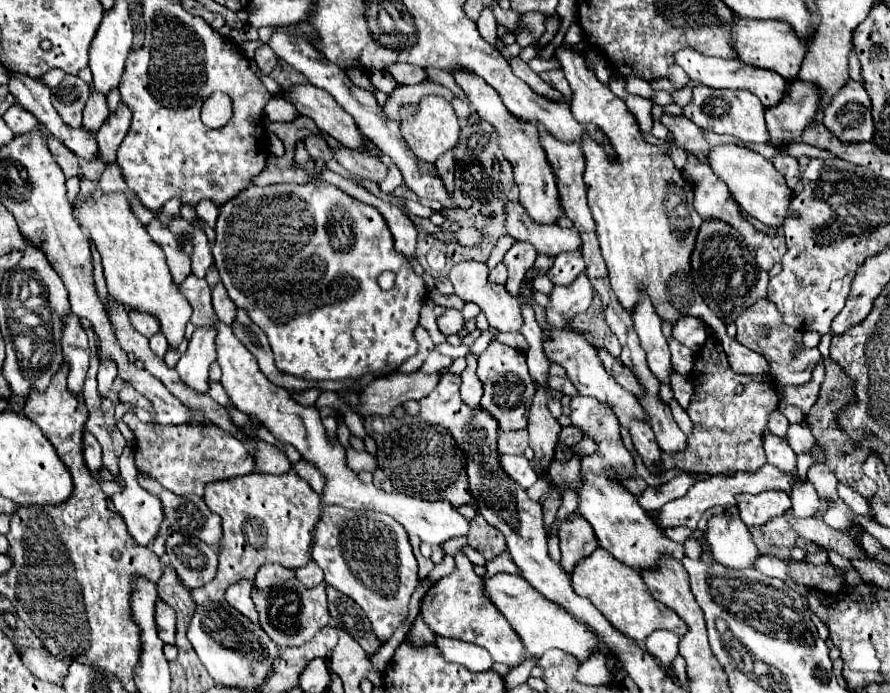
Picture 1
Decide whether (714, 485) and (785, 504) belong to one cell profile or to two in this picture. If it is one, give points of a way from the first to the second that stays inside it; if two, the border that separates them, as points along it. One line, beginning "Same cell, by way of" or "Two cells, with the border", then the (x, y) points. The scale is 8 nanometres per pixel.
Two cells, with the border (736, 506), (739, 494), (753, 495), (765, 492), (765, 490), (782, 490), (787, 492), (787, 494), (789, 495)

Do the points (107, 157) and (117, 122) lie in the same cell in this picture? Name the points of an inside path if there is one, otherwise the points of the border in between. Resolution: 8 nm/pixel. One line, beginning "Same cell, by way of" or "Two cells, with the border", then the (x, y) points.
Same cell, by way of (109, 139)

